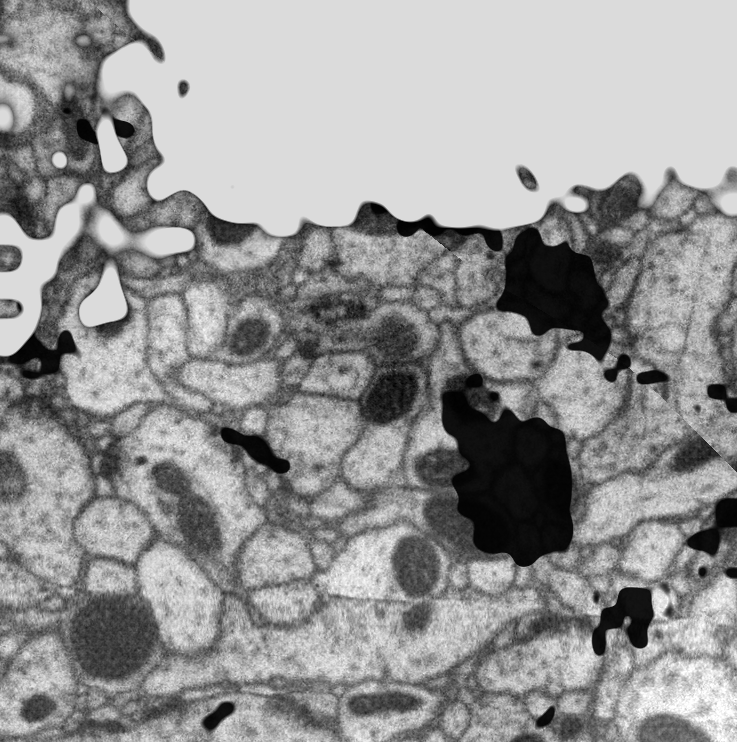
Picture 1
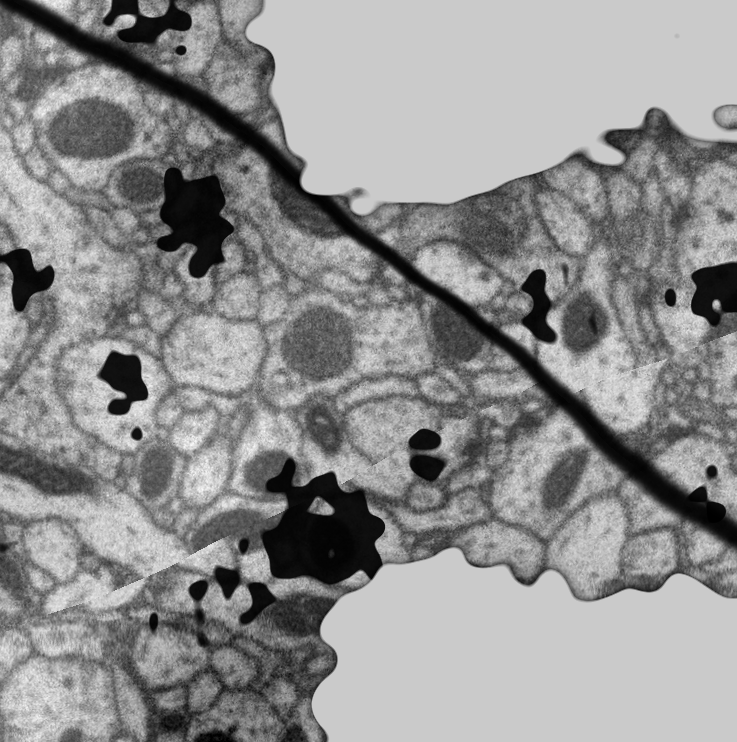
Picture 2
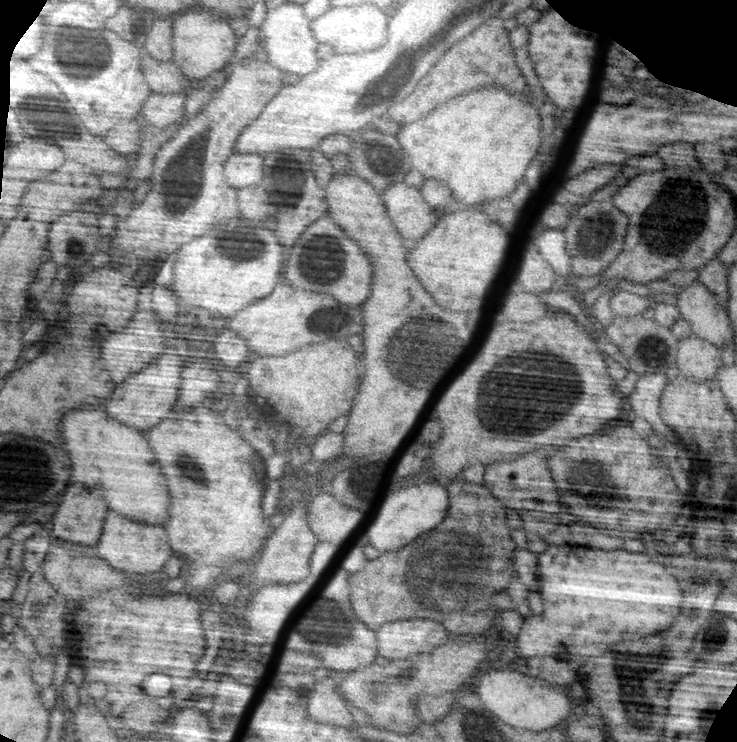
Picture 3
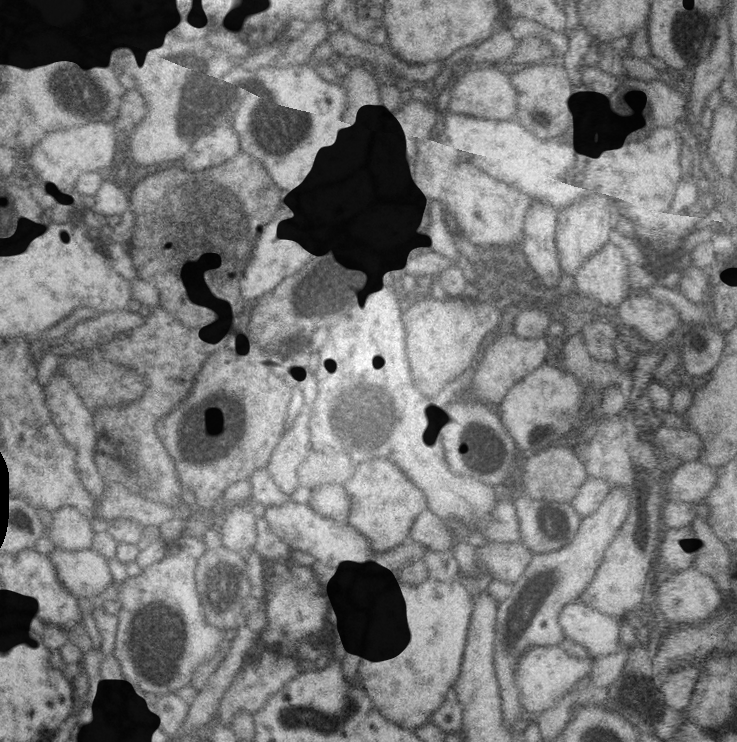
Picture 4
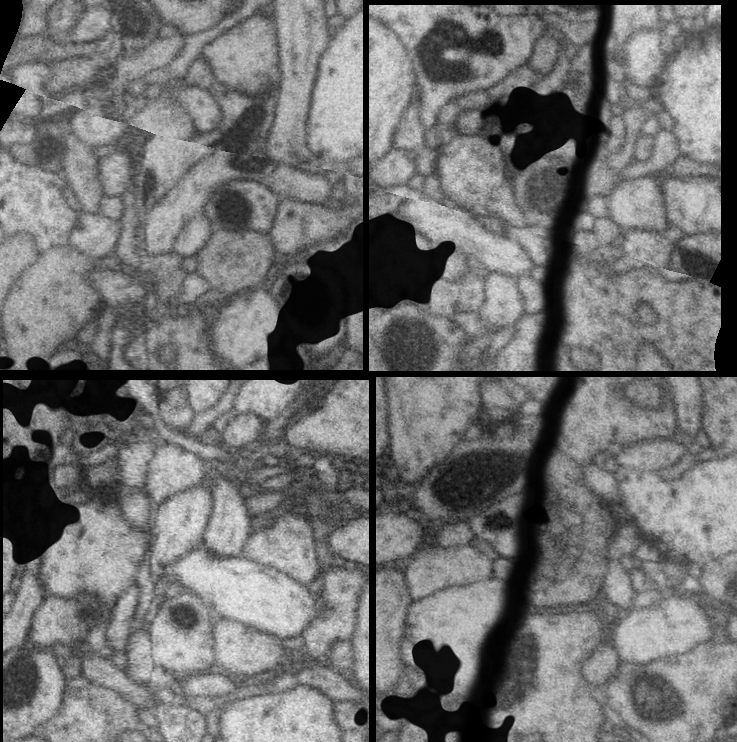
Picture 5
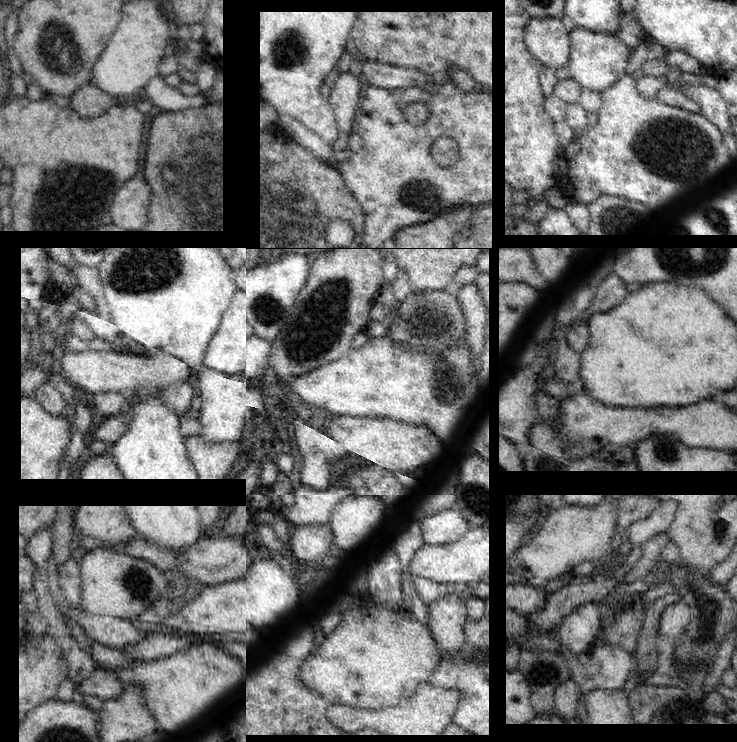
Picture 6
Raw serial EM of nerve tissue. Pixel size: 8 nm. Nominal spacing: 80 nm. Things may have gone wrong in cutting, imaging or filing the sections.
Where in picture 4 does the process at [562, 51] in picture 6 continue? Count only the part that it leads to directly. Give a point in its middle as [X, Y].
[71, 530]

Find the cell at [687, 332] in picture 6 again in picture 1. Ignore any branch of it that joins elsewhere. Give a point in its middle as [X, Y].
[588, 381]

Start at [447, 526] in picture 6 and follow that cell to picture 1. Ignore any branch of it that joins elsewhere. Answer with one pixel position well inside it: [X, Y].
[491, 577]

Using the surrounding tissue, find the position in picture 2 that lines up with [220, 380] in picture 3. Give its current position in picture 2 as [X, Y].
[465, 493]

